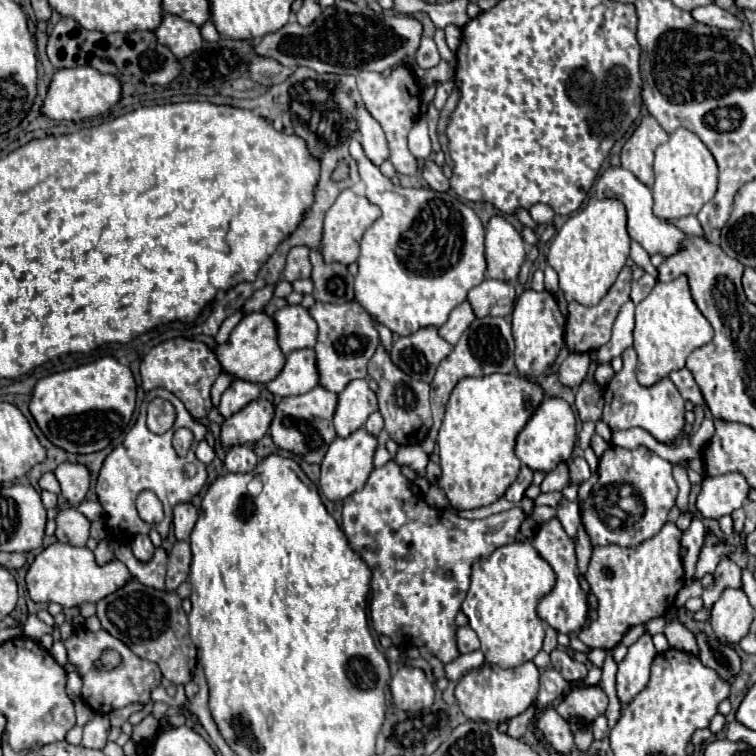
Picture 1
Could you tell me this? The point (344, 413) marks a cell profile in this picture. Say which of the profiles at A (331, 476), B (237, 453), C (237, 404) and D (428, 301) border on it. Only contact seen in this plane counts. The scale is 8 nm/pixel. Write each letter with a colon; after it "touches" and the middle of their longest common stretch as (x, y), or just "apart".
A: touches (350, 433)
B: apart
C: apart
D: apart

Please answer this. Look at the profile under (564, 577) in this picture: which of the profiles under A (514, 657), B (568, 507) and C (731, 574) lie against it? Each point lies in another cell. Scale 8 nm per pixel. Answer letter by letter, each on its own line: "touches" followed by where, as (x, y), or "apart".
A: touches (552, 587)
B: touches (564, 529)
C: apart

